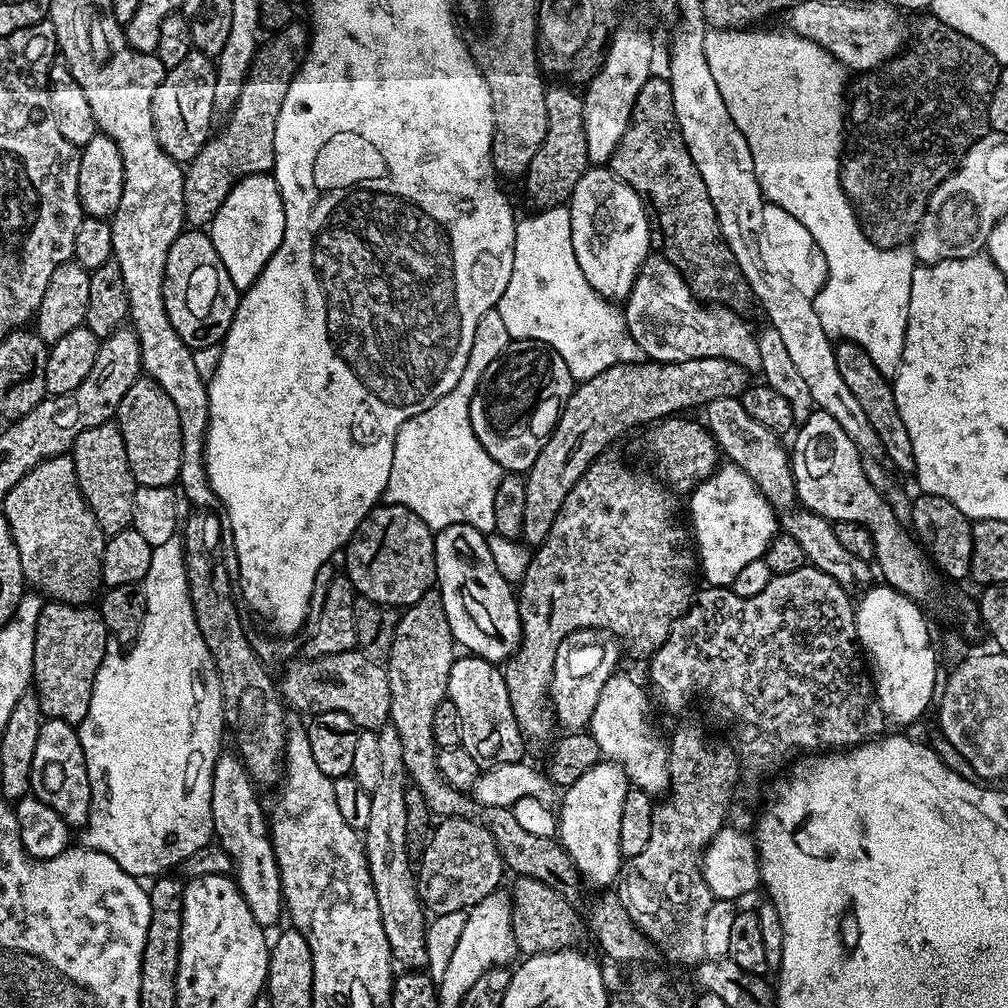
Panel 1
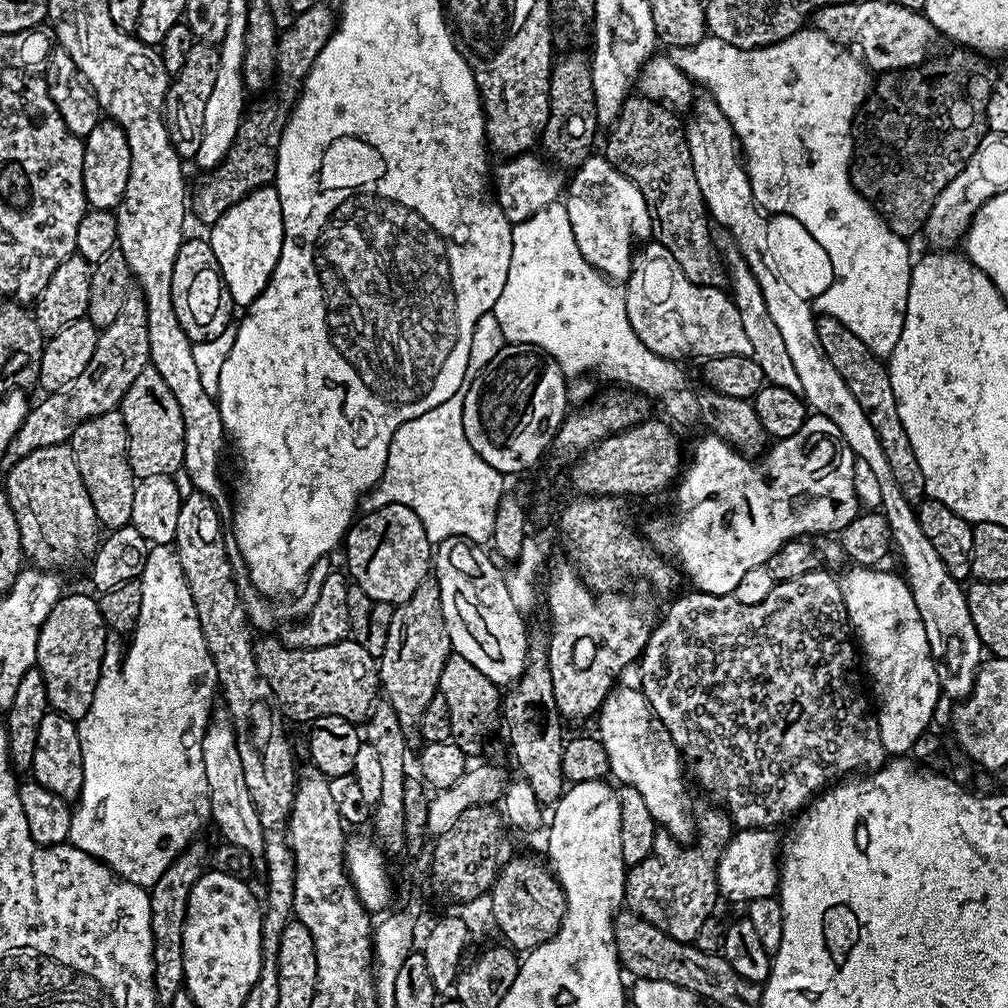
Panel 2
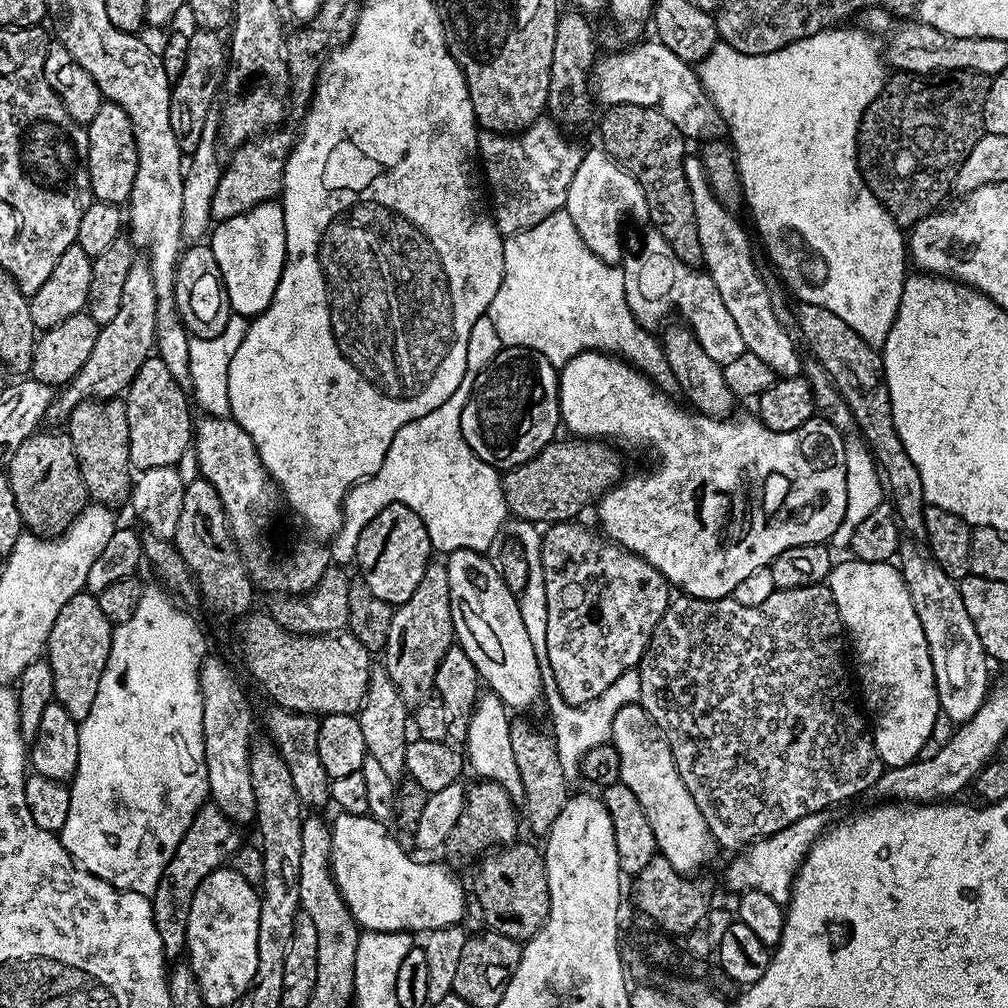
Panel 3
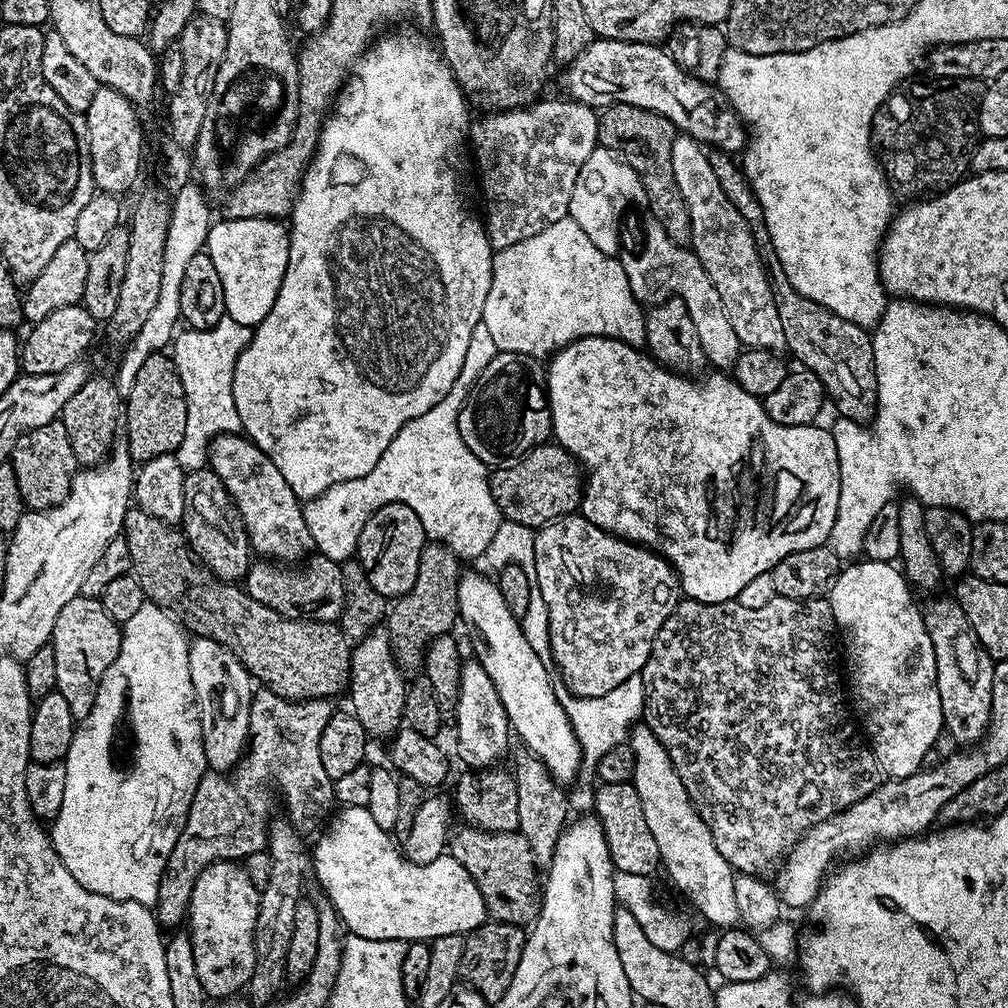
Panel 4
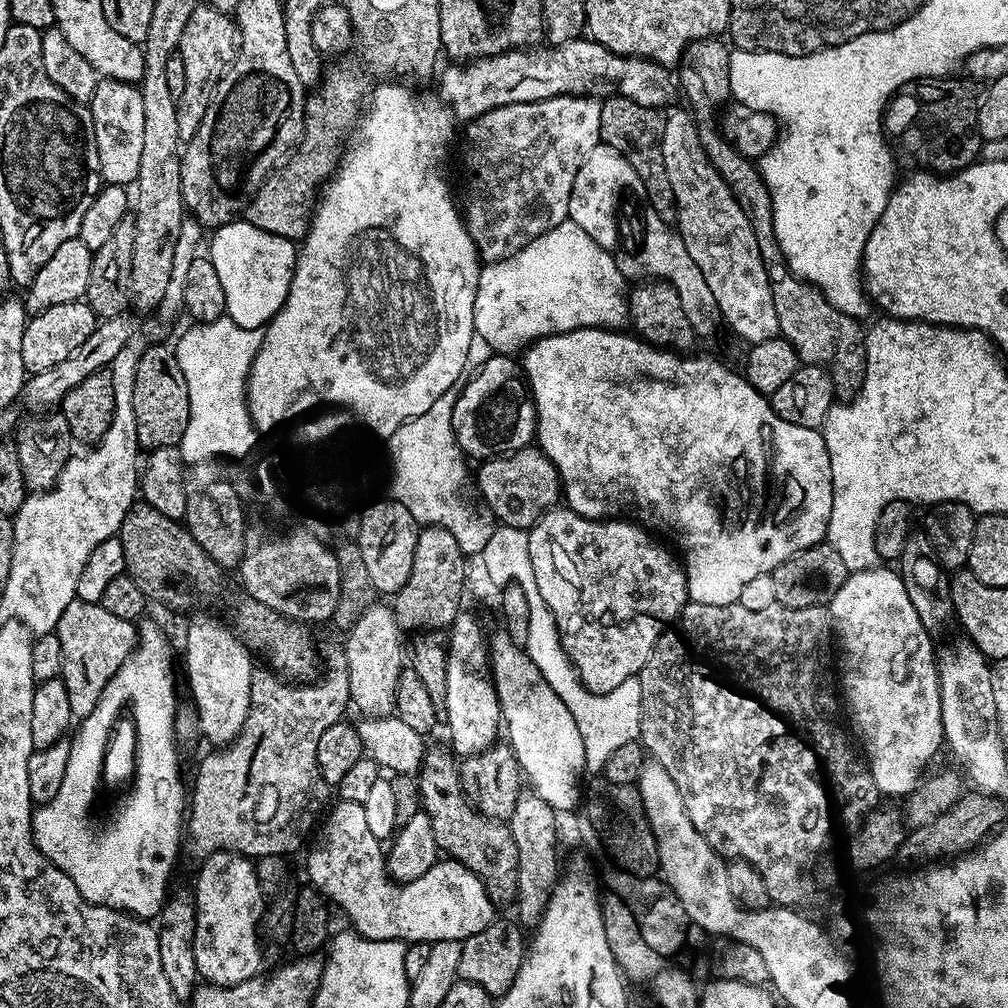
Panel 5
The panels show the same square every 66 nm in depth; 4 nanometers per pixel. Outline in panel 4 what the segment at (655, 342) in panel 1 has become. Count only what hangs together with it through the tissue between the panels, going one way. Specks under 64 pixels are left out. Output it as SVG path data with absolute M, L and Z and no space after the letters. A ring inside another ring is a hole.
M651 214L644 220L644 249L640 253L619 253L618 259L624 265L626 278L630 278L630 290L636 295L641 305L659 304L662 299L660 284L665 293L682 298L686 302L686 310L690 318L694 318L694 326L698 330L698 339L702 341L702 350L706 354L708 364L716 370L728 370L740 356L742 345L738 334L734 334L734 326L730 326L730 318L726 318L726 306L722 306L722 298L718 298L718 290L714 290L714 282L710 282L710 274L702 270L702 262L683 244L675 244L662 230L662 222L658 222Z

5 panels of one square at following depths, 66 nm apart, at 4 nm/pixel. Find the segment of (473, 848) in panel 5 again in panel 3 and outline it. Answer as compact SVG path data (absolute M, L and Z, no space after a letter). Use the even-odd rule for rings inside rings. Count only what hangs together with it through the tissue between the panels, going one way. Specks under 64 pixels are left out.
M517 842L487 853L480 862L474 890L485 927L521 942L530 940L549 916L549 882L541 849Z

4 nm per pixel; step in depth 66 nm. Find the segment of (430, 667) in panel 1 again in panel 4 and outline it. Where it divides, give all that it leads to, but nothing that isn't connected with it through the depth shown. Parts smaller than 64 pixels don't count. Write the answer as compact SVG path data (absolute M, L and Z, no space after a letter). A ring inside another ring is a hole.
M425 543L422 558L418 562L418 578L405 596L391 605L386 616L387 635L390 637L396 663L405 673L421 671L426 660L426 649L439 636L447 636L458 624L458 586L462 575L461 557L455 556L444 544Z

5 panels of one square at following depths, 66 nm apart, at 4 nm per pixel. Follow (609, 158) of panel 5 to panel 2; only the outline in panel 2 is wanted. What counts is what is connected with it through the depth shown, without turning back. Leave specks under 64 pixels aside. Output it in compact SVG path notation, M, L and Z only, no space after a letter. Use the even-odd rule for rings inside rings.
M593 154L580 164L573 173L573 180L568 184L565 199L567 213L570 217L570 224L573 227L575 242L578 243L578 250L582 250L582 258L590 262L600 273L609 280L617 282L627 281L628 275L632 273L634 259L632 260L632 246L634 238L646 240L651 237L652 219L649 208L646 206L642 192L624 174L622 174L613 164L600 154Z

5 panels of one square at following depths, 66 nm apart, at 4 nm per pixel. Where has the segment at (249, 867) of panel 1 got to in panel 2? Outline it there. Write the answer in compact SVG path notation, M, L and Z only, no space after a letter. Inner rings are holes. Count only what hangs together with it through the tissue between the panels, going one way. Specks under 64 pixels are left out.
M220 706L212 713L204 737L202 738L202 754L206 762L206 782L212 807L211 823L221 832L223 839L234 846L246 850L253 858L263 857L264 831L262 822L258 822L258 810L254 810L254 798L250 798L250 790L246 787L246 774L242 770L242 758L238 754L236 731L227 707Z

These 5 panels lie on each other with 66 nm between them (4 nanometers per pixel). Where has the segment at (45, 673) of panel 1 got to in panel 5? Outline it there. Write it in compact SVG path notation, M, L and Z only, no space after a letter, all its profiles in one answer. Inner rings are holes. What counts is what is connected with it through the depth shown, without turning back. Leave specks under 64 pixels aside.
M75 599L70 602L70 606L66 606L66 610L62 610L62 618L56 624L55 633L58 642L62 642L60 676L70 698L73 721L83 722L95 710L104 687L123 666L124 659L134 651L138 636L132 633L132 628L133 621L110 614L110 610L99 603L91 604Z

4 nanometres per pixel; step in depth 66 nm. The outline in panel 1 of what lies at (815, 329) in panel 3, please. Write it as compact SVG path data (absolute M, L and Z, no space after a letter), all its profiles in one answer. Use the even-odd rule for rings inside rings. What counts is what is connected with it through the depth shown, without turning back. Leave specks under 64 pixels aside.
M840 340L835 345L838 371L846 382L847 389L854 394L858 403L862 406L865 421L874 430L879 447L888 455L888 460L900 472L915 473L916 459L914 458L914 446L910 438L910 430L906 430L906 422L902 422L902 414L896 405L896 399L892 393L889 377L870 362L870 354L862 350L862 346L852 344L849 340Z

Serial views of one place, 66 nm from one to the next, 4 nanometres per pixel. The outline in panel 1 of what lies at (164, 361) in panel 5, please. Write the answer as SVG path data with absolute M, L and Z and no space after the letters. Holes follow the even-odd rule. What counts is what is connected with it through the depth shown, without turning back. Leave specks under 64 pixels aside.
M141 375L122 397L114 423L120 427L122 442L126 442L126 458L130 462L130 470L137 485L142 488L172 488L180 479L182 426L178 422L178 409L175 408L170 394L166 394L166 390L158 386L158 382Z

